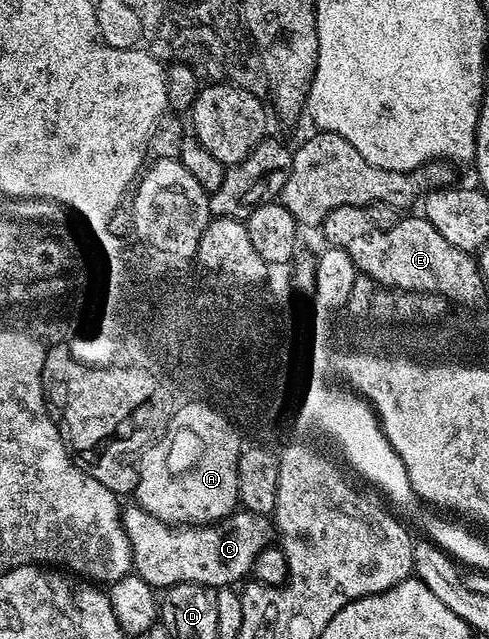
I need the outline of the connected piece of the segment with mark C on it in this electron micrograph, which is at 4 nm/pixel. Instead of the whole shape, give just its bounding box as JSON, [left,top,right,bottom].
[120,506,274,590]

